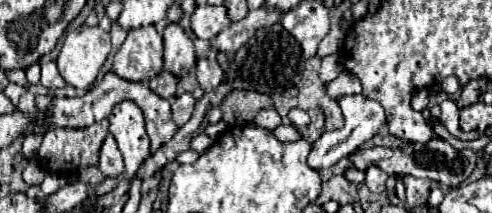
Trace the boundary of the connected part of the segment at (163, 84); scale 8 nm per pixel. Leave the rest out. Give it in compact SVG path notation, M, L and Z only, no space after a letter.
M162 70L158 76L154 76L154 78L148 82L148 86L150 86L158 96L170 100L170 98L178 92L178 76L174 76L172 72Z

